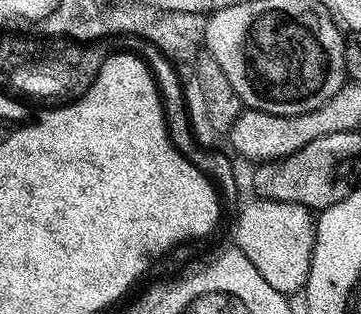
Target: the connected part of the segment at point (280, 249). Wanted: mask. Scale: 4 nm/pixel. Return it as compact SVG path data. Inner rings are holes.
M254 198L241 210L234 236L235 247L254 264L266 284L279 294L289 296L307 285L316 243L315 217L307 206Z

